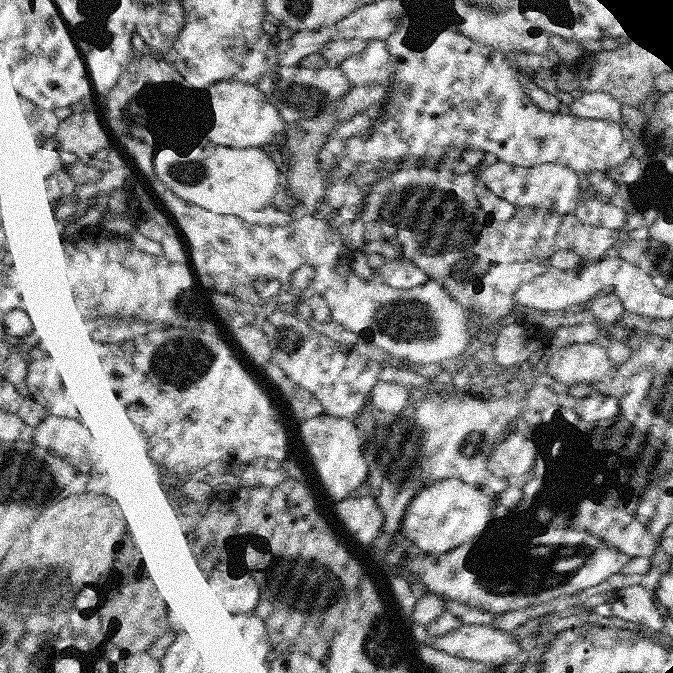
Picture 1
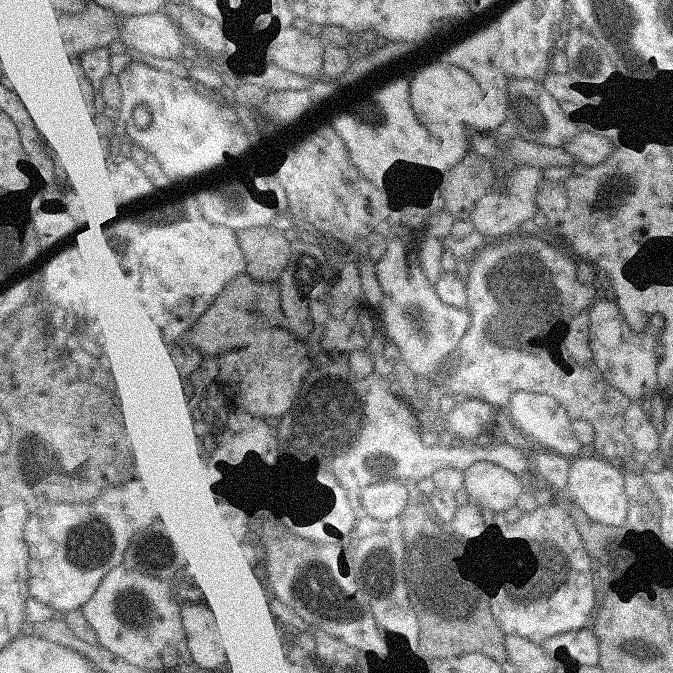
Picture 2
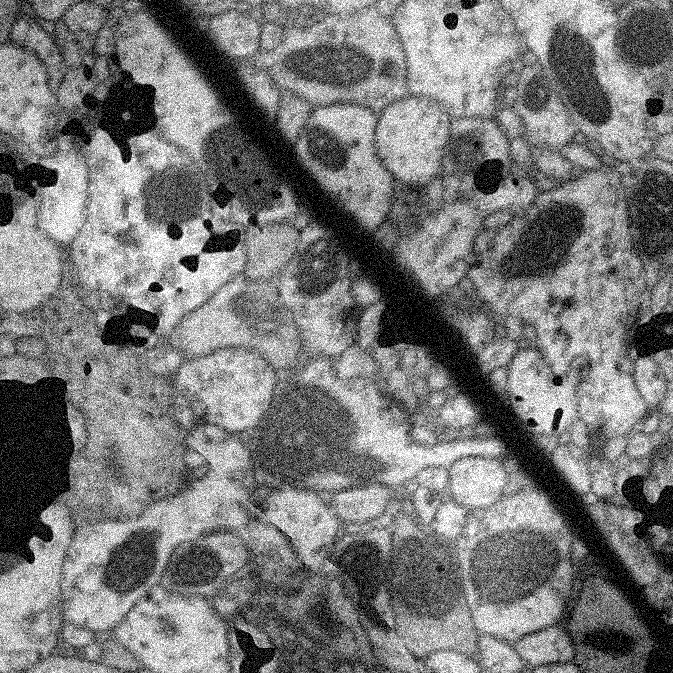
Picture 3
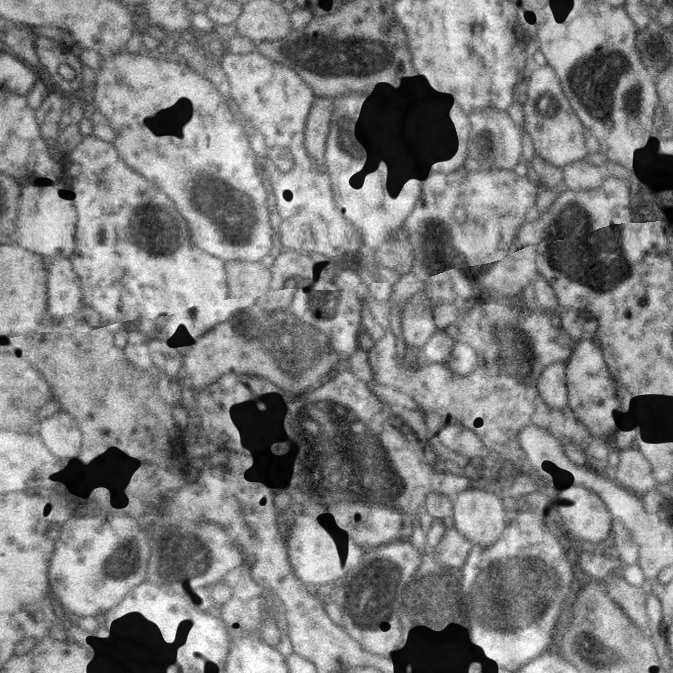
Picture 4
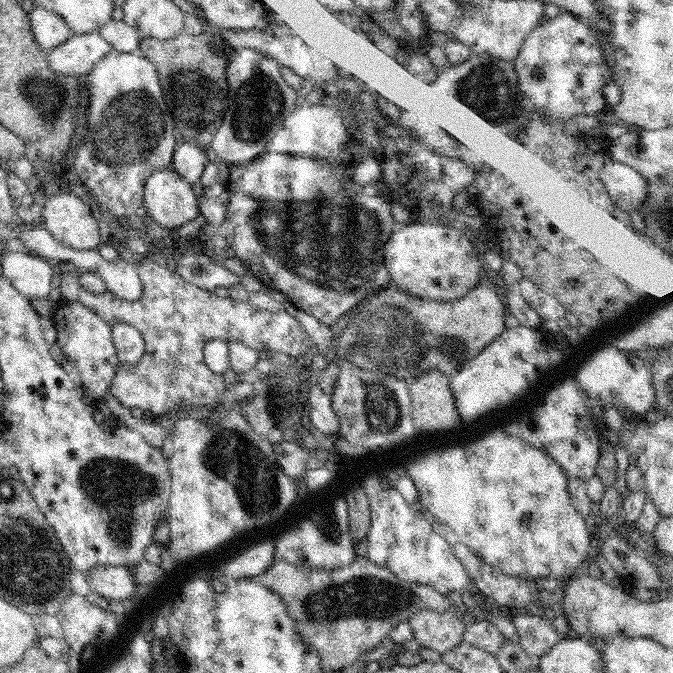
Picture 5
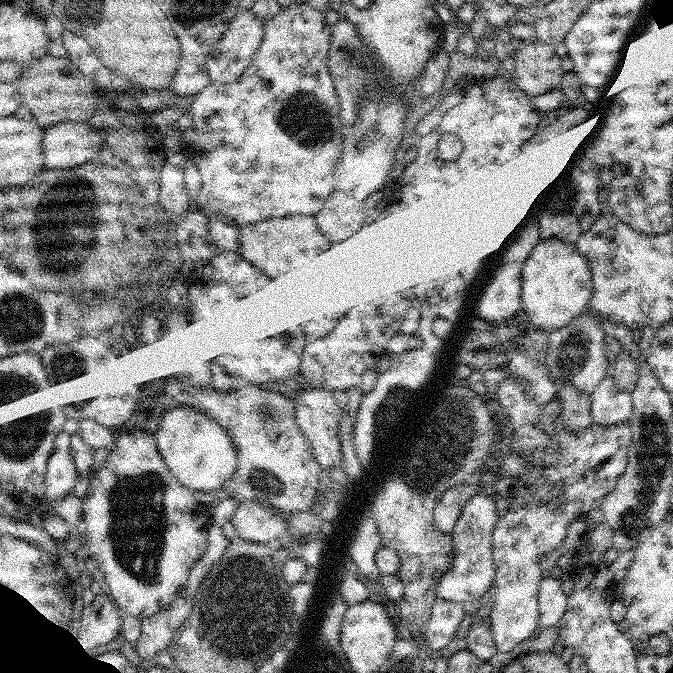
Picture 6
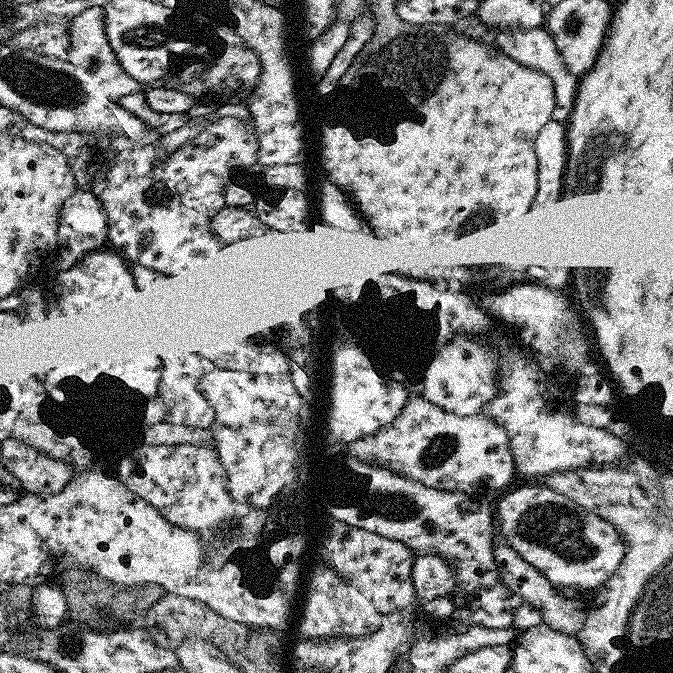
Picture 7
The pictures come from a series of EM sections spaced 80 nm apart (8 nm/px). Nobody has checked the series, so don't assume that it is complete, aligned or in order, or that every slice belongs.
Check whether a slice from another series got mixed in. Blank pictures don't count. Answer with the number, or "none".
7

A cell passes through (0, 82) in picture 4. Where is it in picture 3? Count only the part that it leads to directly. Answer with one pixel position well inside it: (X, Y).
(27, 32)

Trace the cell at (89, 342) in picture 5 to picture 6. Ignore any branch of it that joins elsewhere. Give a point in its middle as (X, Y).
(472, 576)

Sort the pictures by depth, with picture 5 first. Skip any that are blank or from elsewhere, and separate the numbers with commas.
5, 4, 3, 2, 1, 6

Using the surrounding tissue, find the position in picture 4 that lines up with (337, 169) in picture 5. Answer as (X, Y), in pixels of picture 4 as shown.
(311, 520)

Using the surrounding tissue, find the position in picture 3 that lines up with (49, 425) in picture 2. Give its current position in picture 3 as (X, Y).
(123, 416)

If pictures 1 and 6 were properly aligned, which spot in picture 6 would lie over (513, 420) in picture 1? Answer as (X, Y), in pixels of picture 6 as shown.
(295, 526)

